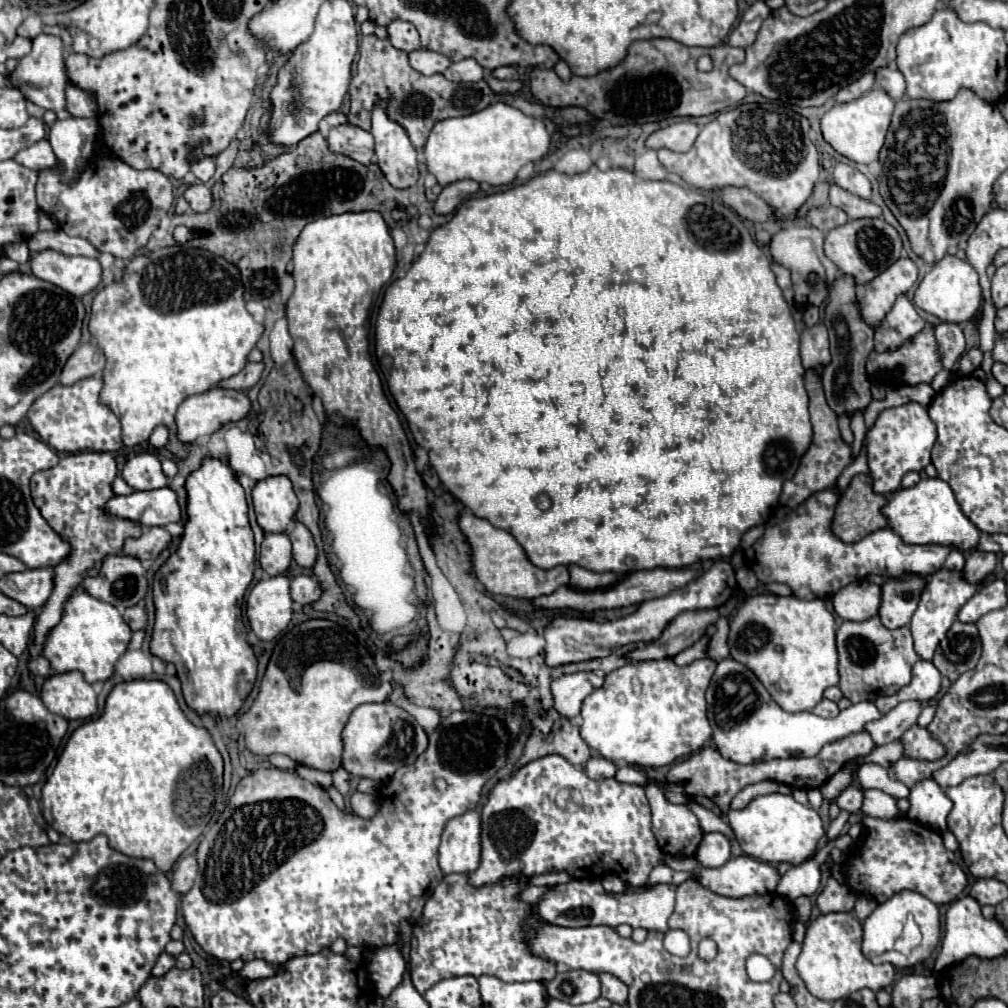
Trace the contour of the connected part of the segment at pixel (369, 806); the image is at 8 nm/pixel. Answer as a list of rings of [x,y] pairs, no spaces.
[[[354,792],[350,796],[350,808],[352,808],[354,814],[358,814],[362,818],[372,818],[372,814],[376,814],[376,810],[378,810],[378,802],[370,794]]]

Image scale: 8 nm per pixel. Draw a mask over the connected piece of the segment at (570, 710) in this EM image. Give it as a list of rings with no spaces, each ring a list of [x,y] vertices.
[[[574,672],[560,676],[552,682],[554,708],[566,718],[576,718],[580,714],[582,700],[592,694],[592,690],[598,690],[602,682],[604,678],[598,672]]]

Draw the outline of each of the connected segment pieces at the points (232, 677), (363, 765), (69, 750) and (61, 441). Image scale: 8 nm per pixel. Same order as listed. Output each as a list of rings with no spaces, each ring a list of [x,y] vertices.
[[[204,458],[200,468],[186,476],[184,488],[188,520],[184,522],[184,534],[180,538],[182,556],[176,570],[164,576],[162,572],[158,572],[156,576],[156,620],[150,640],[150,652],[176,666],[178,678],[182,680],[182,692],[190,708],[194,708],[198,714],[212,712],[220,718],[228,718],[242,708],[244,698],[250,694],[258,672],[258,664],[252,646],[246,642],[246,628],[242,622],[242,600],[252,580],[256,556],[254,536],[248,522],[248,504],[244,498],[244,488],[240,486],[234,470],[218,458]]]
[[[382,702],[358,706],[342,732],[342,742],[342,766],[350,774],[370,778],[376,782],[386,782],[400,766],[412,764],[426,750],[428,736],[424,728],[416,722],[416,718],[408,714],[404,708],[392,702]]]
[[[130,680],[130,682],[120,682],[112,688],[112,692],[106,698],[104,712],[98,718],[92,718],[78,726],[72,736],[66,742],[64,752],[58,758],[58,764],[52,772],[52,776],[46,780],[42,788],[42,814],[46,822],[60,834],[68,836],[72,842],[88,842],[98,834],[104,834],[110,840],[110,846],[114,850],[120,850],[122,854],[128,854],[132,858],[150,858],[156,862],[156,866],[164,872],[168,872],[178,856],[202,834],[206,824],[210,822],[210,808],[214,804],[216,792],[222,788],[222,756],[218,748],[212,742],[212,736],[206,728],[192,724],[186,714],[180,710],[178,700],[172,692],[172,688],[162,682],[162,680]]]
[[[98,376],[84,378],[72,386],[56,384],[32,404],[32,408],[28,410],[28,420],[34,430],[42,436],[42,440],[58,452],[114,452],[122,448],[120,420],[112,414],[112,410],[108,410],[108,406],[100,404],[98,394],[102,386],[104,382]]]

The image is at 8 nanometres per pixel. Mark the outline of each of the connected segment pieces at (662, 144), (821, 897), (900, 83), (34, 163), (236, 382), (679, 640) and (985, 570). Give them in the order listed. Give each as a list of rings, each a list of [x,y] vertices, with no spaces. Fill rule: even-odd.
[[[690,120],[676,122],[668,128],[662,128],[662,130],[656,130],[654,134],[650,134],[646,140],[646,148],[652,148],[652,150],[668,148],[674,152],[688,152],[690,146],[694,144],[698,132],[700,132],[700,128]]]
[[[830,876],[824,890],[816,898],[816,906],[822,914],[850,912],[854,908],[854,900],[856,900],[856,896],[848,890],[848,886]]]
[[[880,68],[876,70],[876,86],[880,86],[882,90],[888,92],[890,98],[894,100],[900,100],[906,92],[906,82],[904,82],[904,76],[898,68]]]
[[[40,140],[40,142],[20,150],[14,156],[14,160],[20,162],[22,166],[26,166],[26,168],[38,172],[38,170],[44,170],[44,168],[52,168],[56,164],[56,154],[52,152],[48,140]]]
[[[250,362],[236,376],[226,378],[226,380],[218,382],[216,386],[218,388],[228,388],[228,390],[248,390],[248,388],[252,388],[260,380],[262,370],[264,370],[262,362]]]
[[[700,610],[700,612],[684,612],[676,616],[662,632],[656,642],[640,646],[626,654],[630,660],[662,660],[674,658],[678,652],[690,648],[698,642],[706,628],[718,620],[718,610]]]
[[[972,552],[966,556],[966,566],[962,570],[962,576],[970,584],[982,582],[988,574],[992,574],[996,566],[996,554],[988,552]]]

